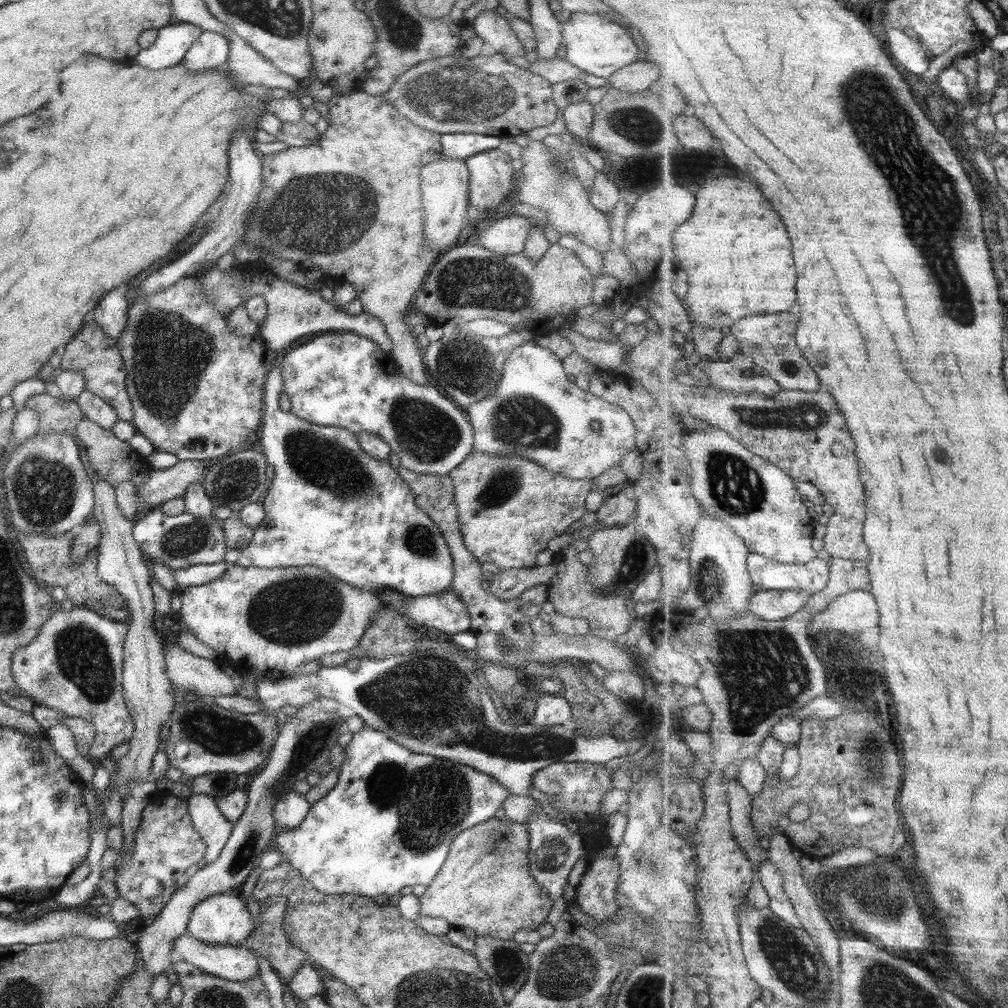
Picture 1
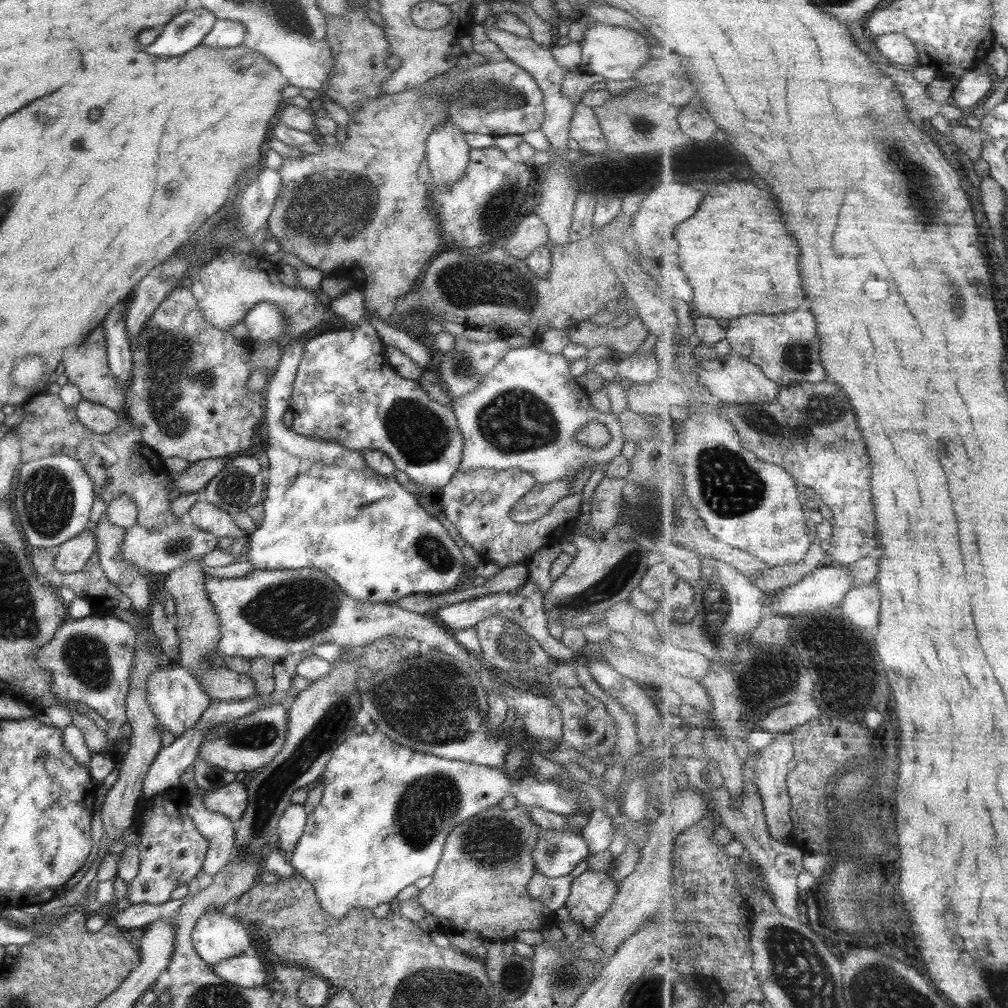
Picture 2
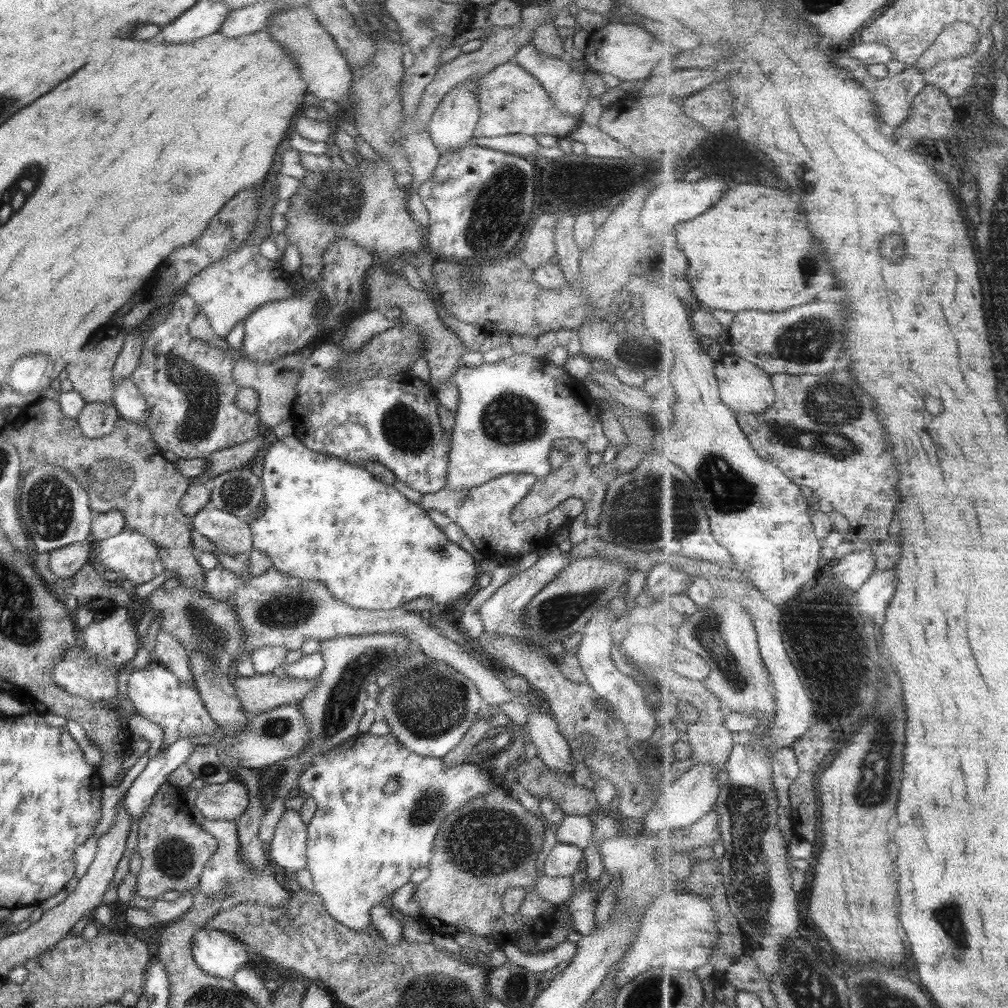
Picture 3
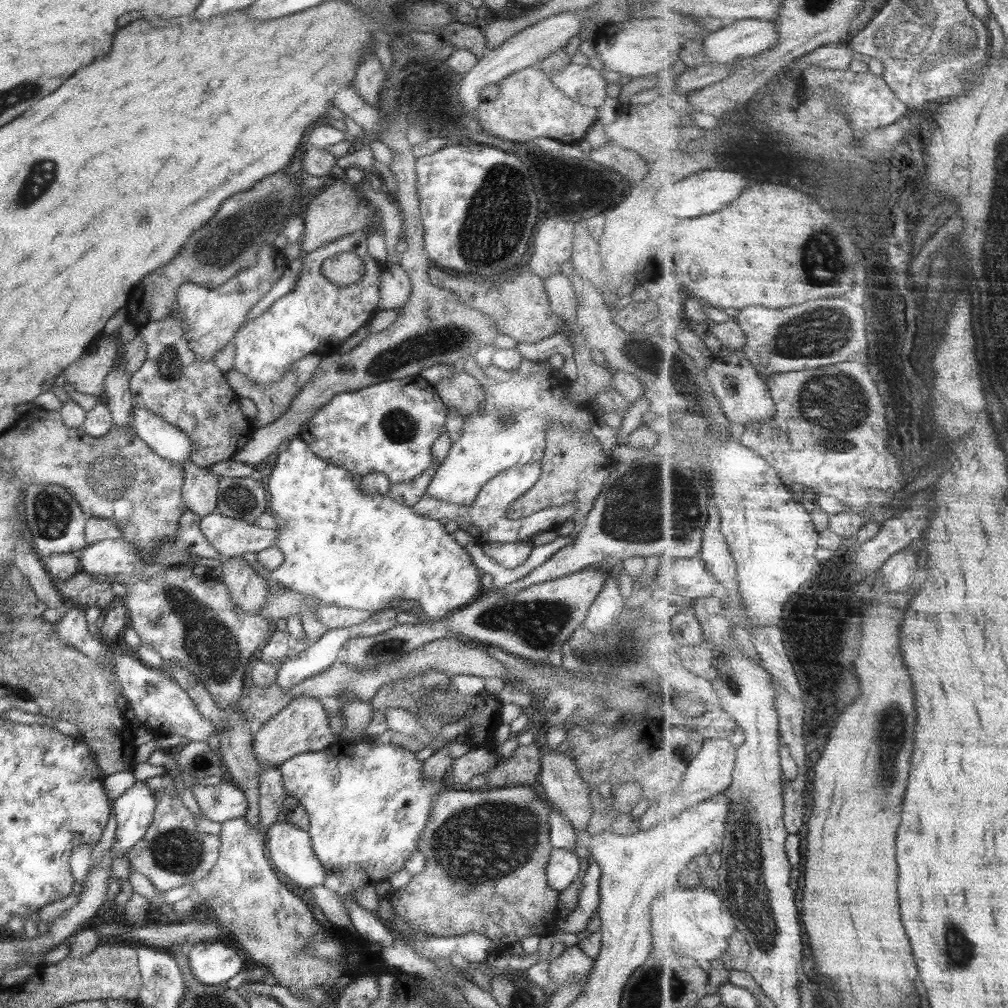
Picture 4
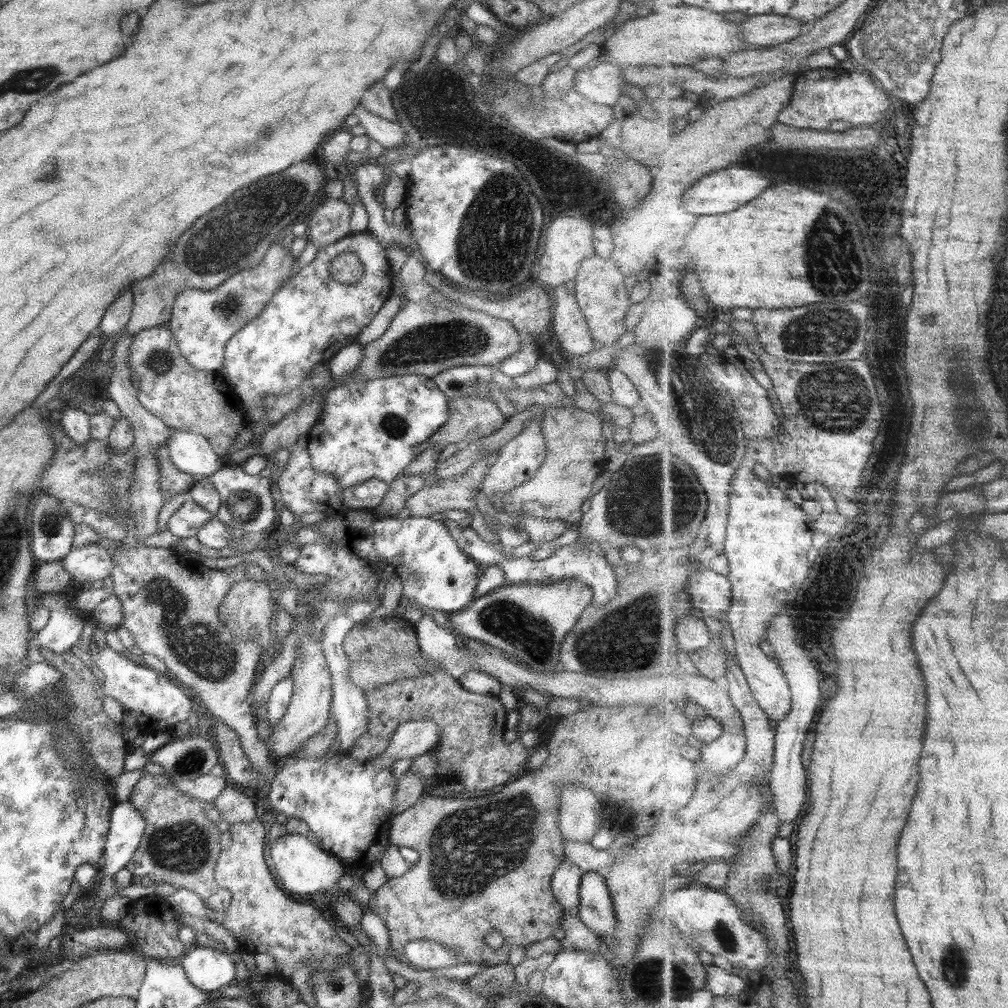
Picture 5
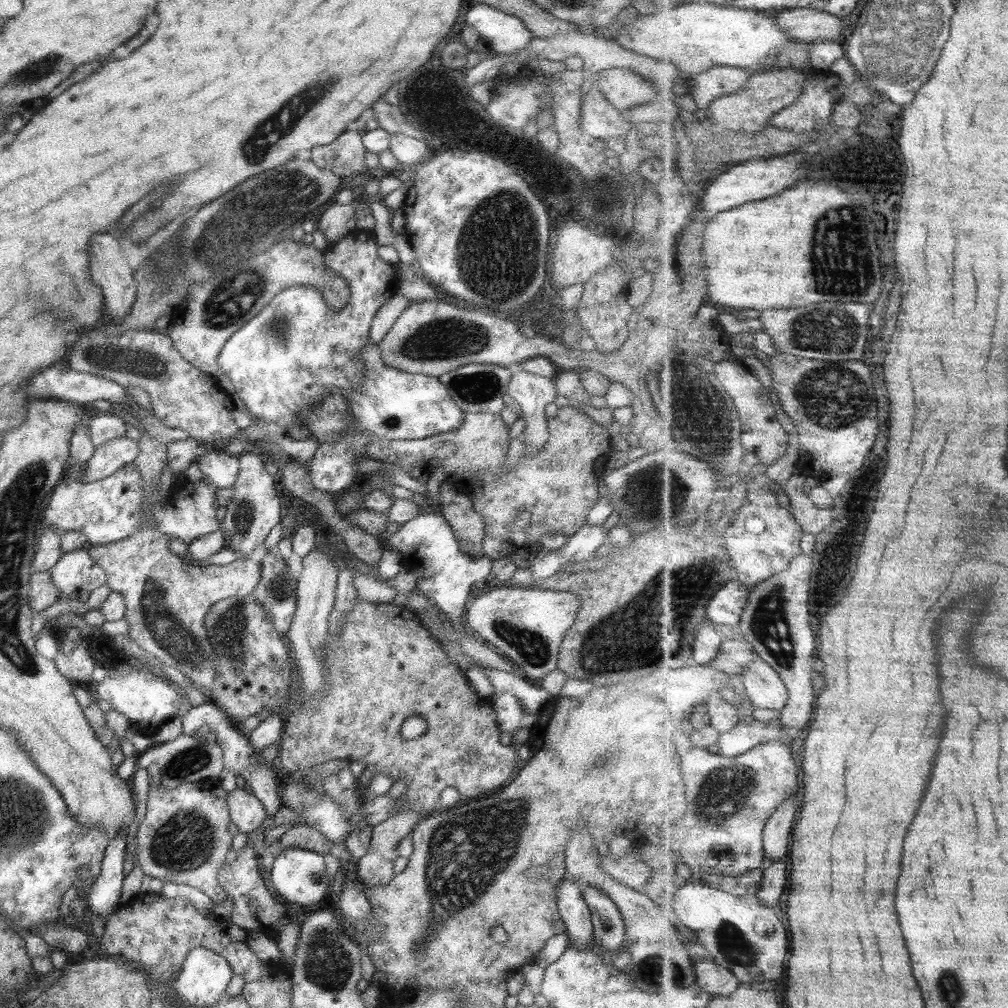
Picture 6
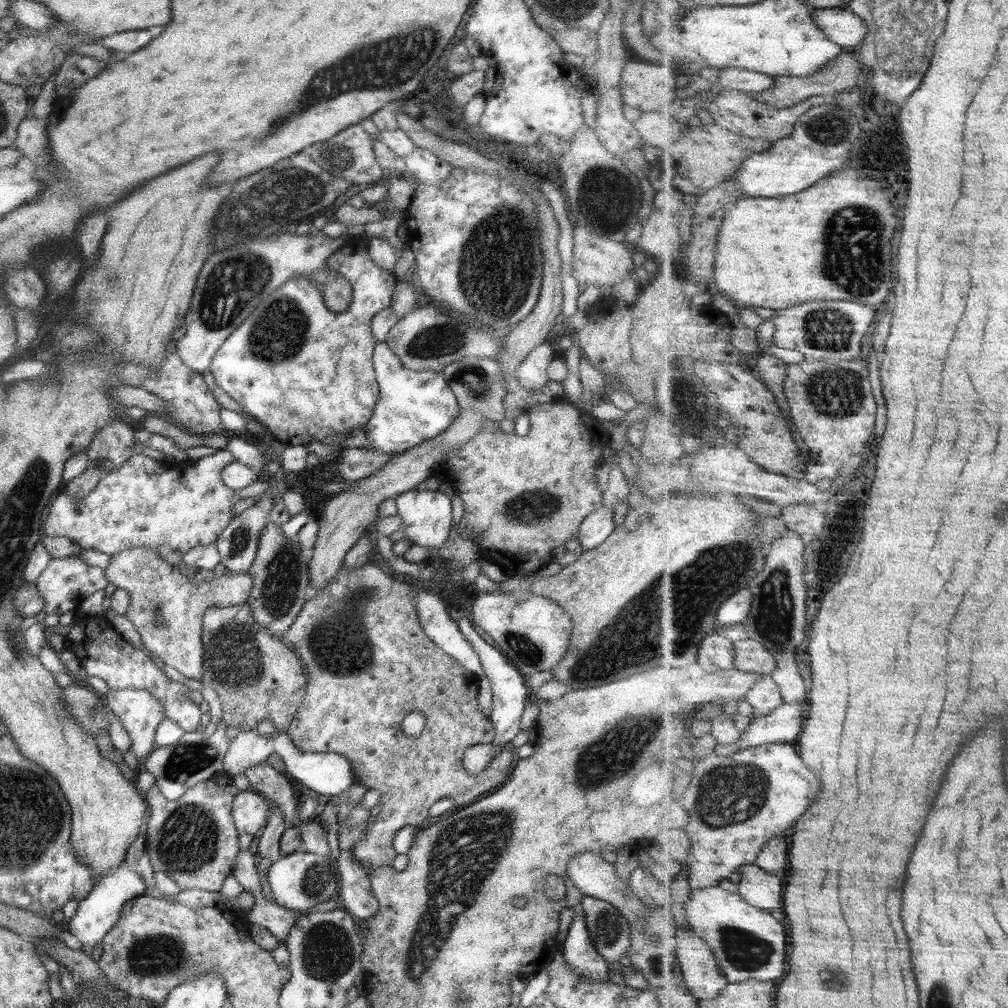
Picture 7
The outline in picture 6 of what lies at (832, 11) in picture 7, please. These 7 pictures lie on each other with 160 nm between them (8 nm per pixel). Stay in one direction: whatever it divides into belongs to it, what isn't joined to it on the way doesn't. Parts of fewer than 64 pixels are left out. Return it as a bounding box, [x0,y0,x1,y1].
[775,8,847,42]

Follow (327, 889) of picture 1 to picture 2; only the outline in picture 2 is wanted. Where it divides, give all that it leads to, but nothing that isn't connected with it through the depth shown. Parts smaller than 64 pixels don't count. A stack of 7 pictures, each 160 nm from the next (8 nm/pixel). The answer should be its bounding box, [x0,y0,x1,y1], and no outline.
[287,731,578,920]

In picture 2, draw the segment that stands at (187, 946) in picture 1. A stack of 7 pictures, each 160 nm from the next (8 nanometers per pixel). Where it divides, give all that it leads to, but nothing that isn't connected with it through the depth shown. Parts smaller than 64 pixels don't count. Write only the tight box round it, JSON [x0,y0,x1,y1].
[211,953,265,988]

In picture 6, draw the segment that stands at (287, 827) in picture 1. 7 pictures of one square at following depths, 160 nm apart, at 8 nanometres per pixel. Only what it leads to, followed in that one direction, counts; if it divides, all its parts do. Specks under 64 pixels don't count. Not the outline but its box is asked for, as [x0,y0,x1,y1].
[269,848,331,909]

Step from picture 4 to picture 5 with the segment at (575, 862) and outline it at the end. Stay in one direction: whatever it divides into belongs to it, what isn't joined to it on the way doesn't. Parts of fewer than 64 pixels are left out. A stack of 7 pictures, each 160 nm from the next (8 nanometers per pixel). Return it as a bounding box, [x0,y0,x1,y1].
[550,860,584,916]

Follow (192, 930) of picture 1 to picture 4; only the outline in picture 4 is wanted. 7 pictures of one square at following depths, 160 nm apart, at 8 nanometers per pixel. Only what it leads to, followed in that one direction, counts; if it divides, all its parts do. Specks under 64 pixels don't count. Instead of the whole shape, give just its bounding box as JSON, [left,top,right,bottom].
[186,941,243,986]

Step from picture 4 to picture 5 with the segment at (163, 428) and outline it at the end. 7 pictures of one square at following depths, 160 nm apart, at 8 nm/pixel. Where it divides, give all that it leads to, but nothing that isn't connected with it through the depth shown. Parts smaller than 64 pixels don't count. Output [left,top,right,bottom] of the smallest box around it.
[163,430,226,480]

